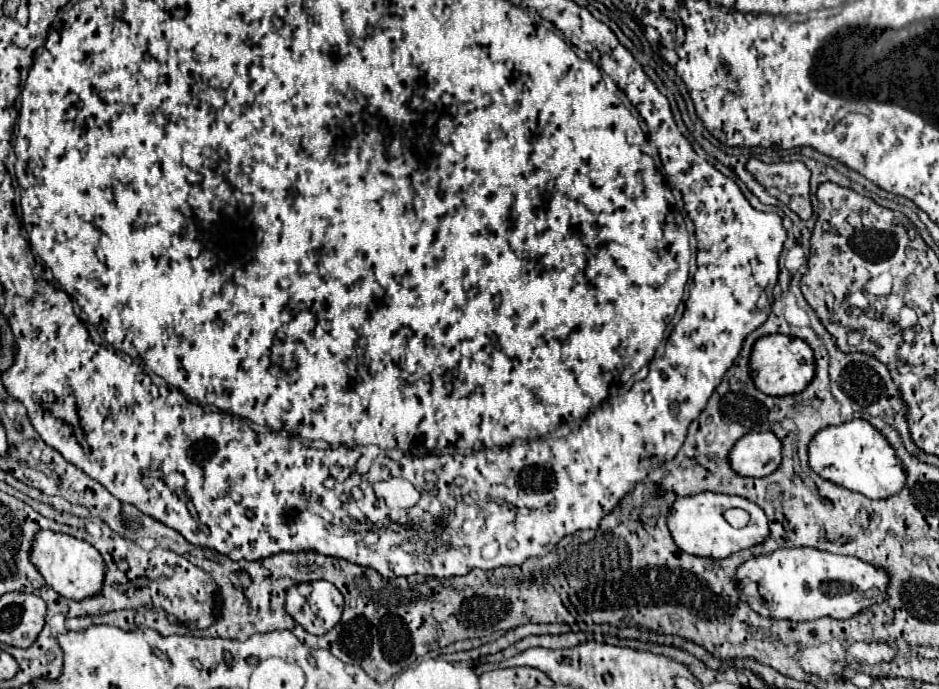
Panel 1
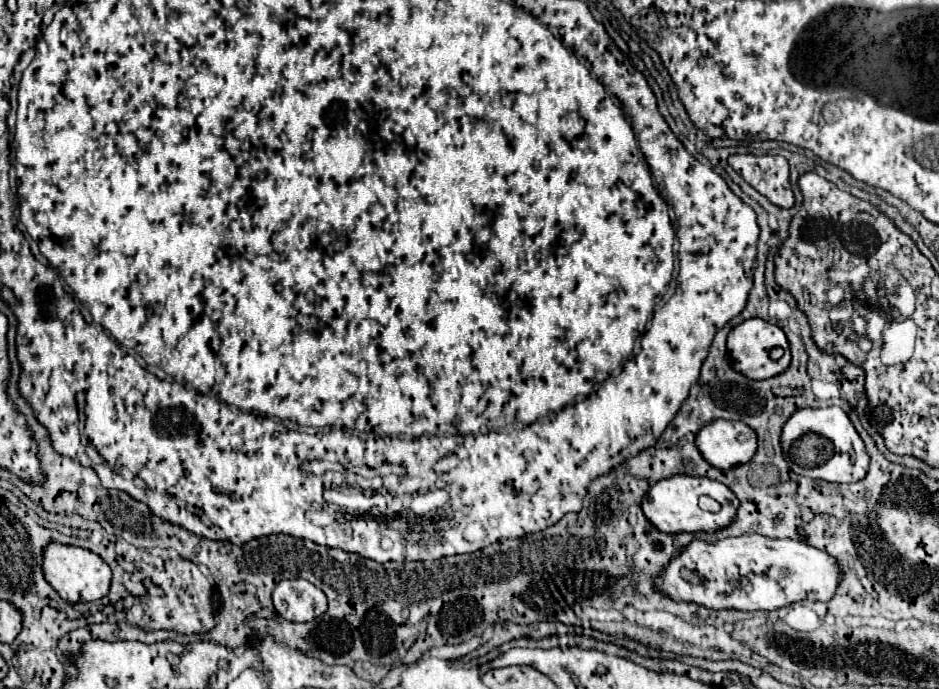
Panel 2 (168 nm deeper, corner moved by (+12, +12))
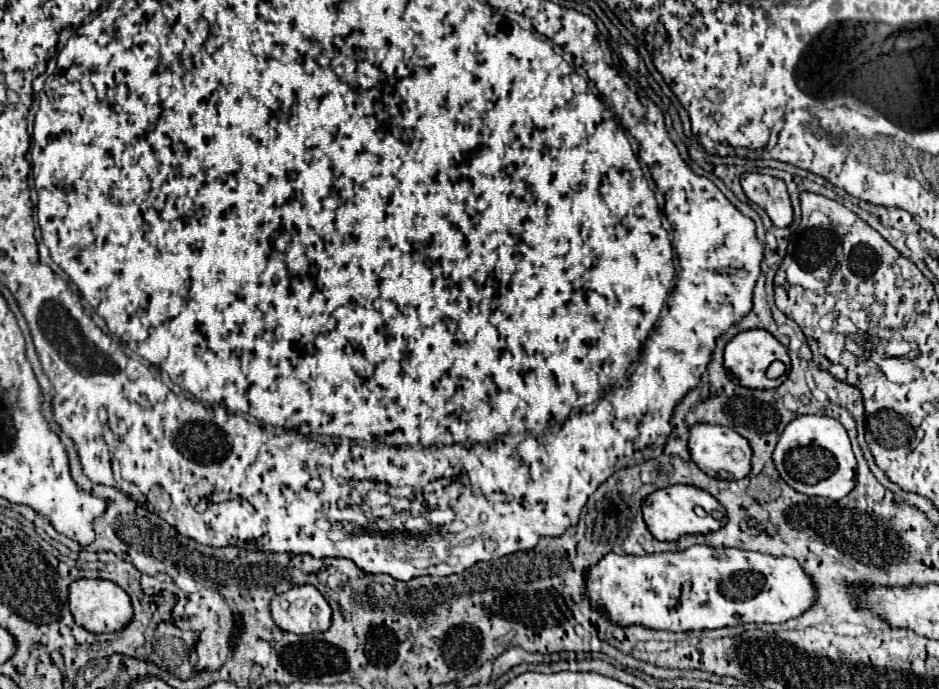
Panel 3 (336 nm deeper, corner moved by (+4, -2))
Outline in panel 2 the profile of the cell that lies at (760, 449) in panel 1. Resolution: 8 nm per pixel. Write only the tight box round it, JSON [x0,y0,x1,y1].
[695,420,757,470]

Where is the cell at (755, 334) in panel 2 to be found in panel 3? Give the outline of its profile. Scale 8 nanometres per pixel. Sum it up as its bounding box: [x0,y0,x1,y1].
[725,330,791,390]

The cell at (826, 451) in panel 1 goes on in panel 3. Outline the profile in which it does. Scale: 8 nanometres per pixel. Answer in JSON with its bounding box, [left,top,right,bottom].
[773,416,857,500]

